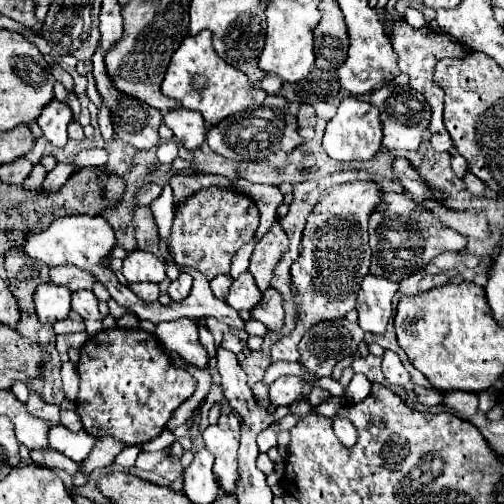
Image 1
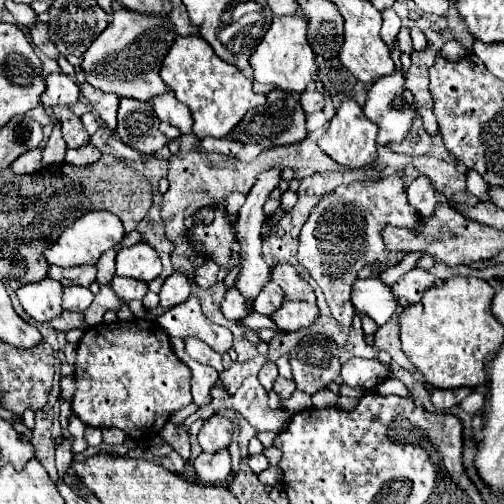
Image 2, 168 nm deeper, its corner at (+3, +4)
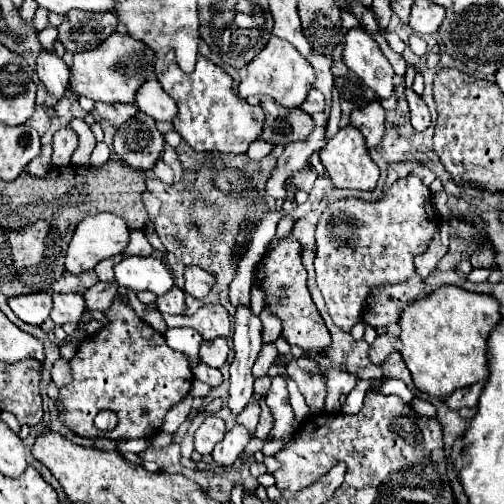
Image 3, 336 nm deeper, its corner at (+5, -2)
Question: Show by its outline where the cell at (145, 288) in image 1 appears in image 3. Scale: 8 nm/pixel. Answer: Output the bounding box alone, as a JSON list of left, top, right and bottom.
[84,282,118,310]

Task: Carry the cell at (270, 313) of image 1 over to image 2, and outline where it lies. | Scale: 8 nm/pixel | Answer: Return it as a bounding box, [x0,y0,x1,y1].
[271,262,318,332]

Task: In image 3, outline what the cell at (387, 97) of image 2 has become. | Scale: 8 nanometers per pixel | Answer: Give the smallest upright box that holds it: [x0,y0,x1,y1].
[350,98,386,148]

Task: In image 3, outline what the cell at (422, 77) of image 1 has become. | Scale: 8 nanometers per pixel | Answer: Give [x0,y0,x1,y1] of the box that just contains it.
[406,88,430,130]

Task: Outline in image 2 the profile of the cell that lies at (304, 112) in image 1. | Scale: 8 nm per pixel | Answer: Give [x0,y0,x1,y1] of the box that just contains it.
[300,90,324,114]

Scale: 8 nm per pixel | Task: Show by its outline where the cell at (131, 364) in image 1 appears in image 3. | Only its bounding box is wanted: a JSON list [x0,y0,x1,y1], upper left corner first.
[56,300,192,440]

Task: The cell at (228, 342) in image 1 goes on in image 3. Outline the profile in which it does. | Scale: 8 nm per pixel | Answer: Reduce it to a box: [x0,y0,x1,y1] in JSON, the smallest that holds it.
[200,338,230,368]

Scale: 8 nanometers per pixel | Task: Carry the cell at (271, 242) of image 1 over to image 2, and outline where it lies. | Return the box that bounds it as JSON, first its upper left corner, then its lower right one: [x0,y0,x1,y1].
[254,280,284,316]

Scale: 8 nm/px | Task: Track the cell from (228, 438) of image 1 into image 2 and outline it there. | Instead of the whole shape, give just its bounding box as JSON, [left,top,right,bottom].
[198,414,234,452]

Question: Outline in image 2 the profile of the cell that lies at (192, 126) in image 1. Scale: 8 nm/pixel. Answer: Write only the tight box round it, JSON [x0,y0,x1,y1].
[152,90,192,134]

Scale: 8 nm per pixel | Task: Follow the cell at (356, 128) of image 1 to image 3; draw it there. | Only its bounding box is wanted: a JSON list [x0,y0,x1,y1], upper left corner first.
[320,126,378,190]

